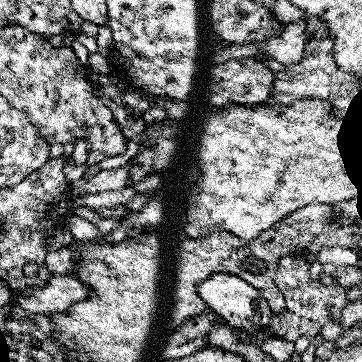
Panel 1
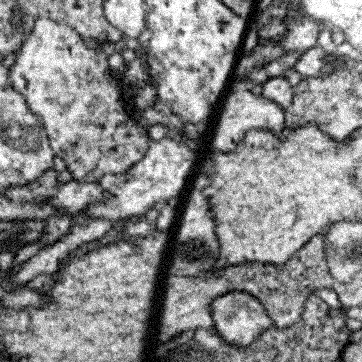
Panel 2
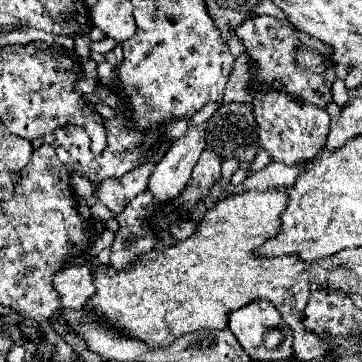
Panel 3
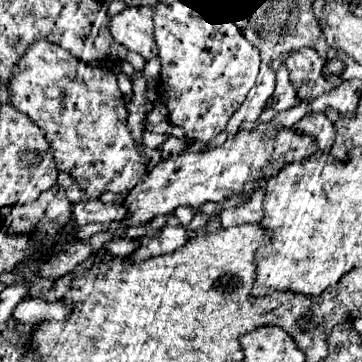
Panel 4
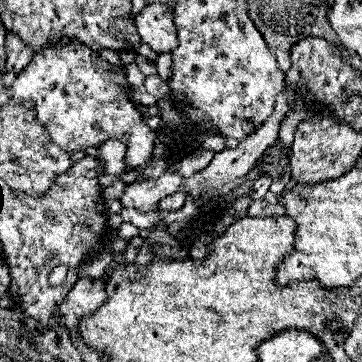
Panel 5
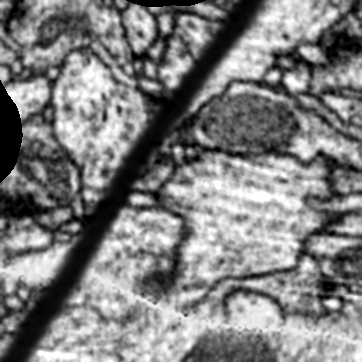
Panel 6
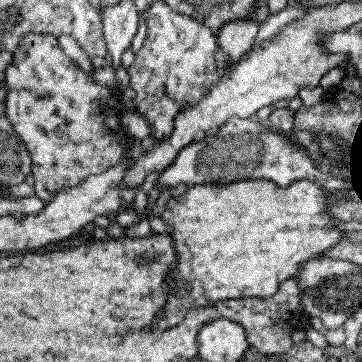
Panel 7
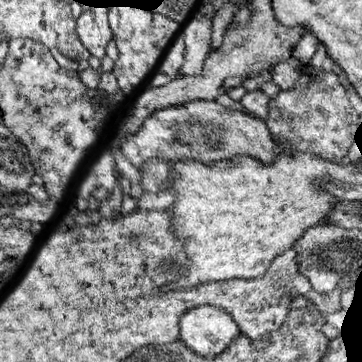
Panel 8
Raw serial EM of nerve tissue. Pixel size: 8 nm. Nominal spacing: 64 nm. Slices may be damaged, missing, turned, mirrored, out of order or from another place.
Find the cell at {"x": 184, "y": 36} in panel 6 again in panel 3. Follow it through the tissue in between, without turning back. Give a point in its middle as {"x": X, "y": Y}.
{"x": 175, "y": 67}

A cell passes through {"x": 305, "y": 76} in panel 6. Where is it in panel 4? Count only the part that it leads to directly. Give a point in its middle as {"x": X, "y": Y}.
{"x": 315, "y": 124}

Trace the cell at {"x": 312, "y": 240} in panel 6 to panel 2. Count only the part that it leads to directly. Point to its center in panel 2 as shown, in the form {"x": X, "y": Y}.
{"x": 350, "y": 246}

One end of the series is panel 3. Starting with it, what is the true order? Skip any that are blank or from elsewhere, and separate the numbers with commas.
3, 5, 1, 4, 2, 8, 7, 6

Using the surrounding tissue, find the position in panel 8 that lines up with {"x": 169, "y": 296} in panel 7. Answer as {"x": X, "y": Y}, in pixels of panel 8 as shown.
{"x": 152, "y": 274}

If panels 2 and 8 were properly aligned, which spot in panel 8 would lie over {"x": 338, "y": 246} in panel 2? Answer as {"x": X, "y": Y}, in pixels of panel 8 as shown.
{"x": 321, "y": 252}

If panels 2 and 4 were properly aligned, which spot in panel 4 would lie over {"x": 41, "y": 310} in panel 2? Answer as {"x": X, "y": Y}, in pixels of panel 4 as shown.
{"x": 42, "y": 318}

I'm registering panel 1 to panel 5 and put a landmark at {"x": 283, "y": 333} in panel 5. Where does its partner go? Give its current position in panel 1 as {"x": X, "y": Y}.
{"x": 216, "y": 279}

